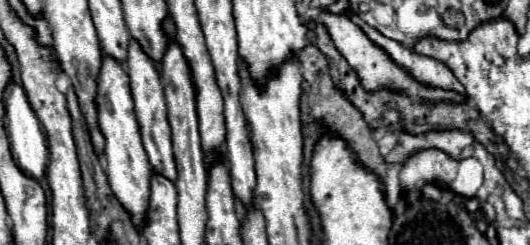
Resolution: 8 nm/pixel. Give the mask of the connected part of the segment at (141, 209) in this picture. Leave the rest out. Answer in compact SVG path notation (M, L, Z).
M102 57L100 73L98 73L98 95L96 95L96 107L98 107L98 127L104 135L104 155L106 155L106 175L110 181L110 187L122 207L132 215L138 229L142 229L146 213L148 213L148 197L150 197L150 161L146 157L140 125L134 113L134 101L130 93L130 79L120 61L114 61L114 57Z

